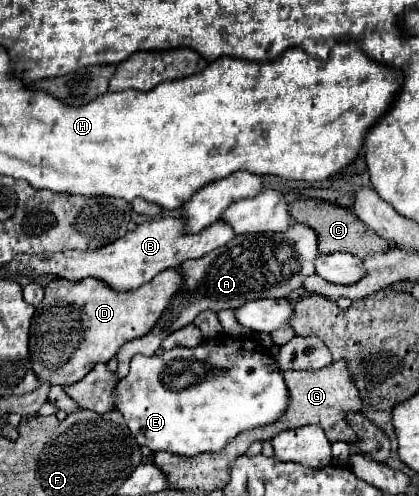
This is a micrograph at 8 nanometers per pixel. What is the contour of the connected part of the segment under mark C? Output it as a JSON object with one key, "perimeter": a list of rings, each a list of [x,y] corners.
{"perimeter":[[[298,198],[294,202],[288,204],[288,210],[292,214],[292,218],[300,224],[306,224],[310,228],[314,228],[318,232],[318,250],[322,254],[330,254],[330,252],[350,252],[356,254],[360,258],[378,254],[378,252],[388,250],[394,246],[394,242],[385,240],[368,230],[366,226],[362,226],[362,222],[356,218],[356,214],[344,206],[332,204],[332,202],[324,202],[324,200],[314,200],[314,198]]]}

